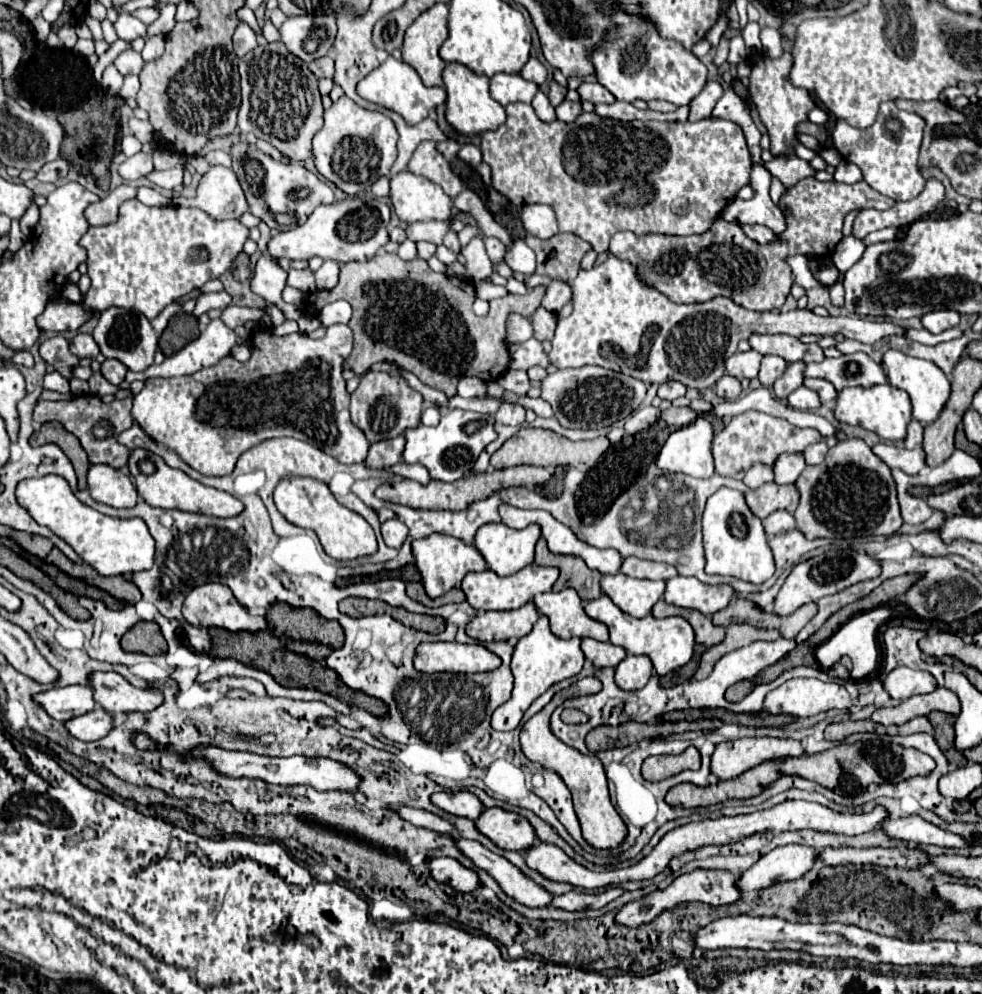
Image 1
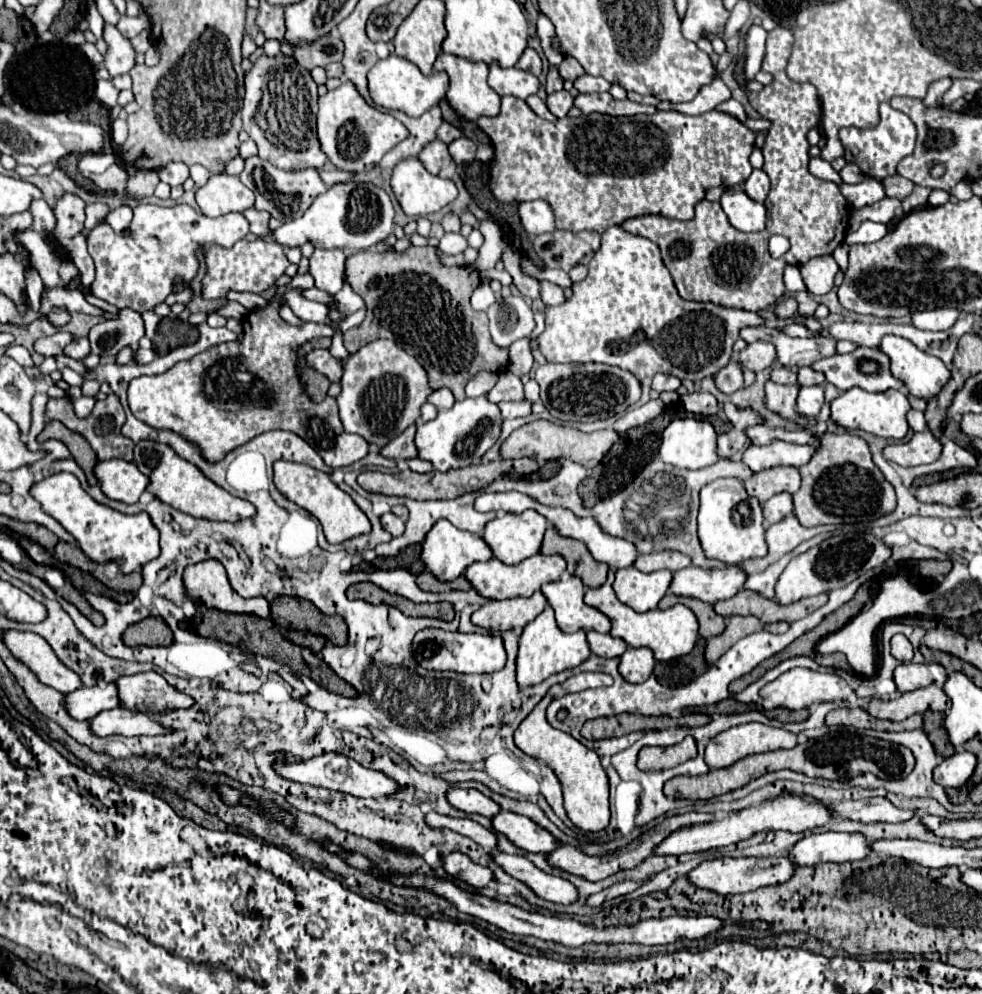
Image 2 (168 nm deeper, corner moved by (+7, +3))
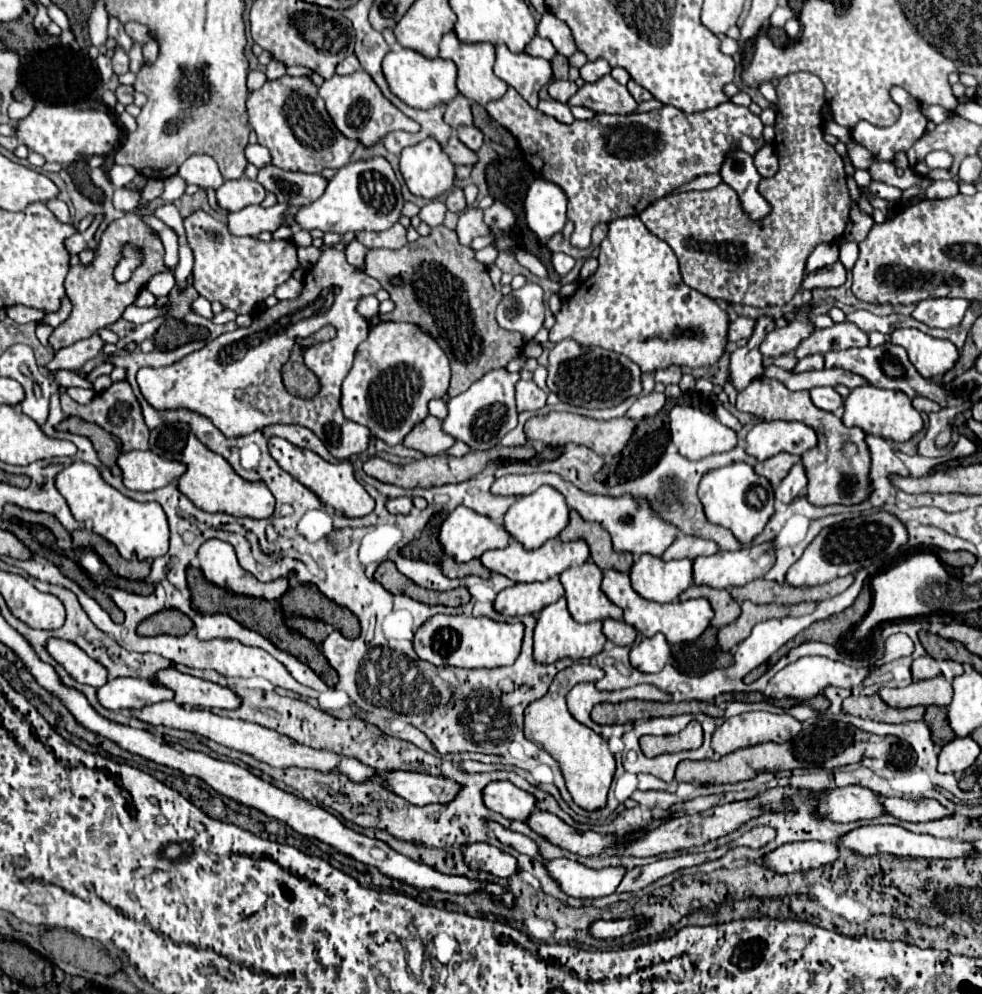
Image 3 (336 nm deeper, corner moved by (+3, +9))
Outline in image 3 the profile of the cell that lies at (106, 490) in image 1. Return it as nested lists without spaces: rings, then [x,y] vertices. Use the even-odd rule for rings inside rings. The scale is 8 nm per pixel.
[[[128,451],[118,457],[124,485],[134,491],[154,491],[178,481],[186,465],[182,461],[168,461],[152,451]]]

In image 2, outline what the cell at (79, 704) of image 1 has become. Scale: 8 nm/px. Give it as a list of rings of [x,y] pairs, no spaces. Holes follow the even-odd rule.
[[[108,683],[104,687],[80,687],[72,693],[66,693],[62,703],[68,715],[76,721],[92,719],[96,713],[120,705],[114,683]]]

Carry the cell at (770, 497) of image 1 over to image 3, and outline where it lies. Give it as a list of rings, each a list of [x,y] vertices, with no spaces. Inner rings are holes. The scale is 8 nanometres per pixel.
[[[778,453],[776,457],[770,457],[770,459],[762,461],[762,463],[756,463],[754,471],[756,471],[758,475],[766,477],[766,479],[772,483],[772,487],[776,487],[776,485],[788,475],[788,471],[792,469],[792,465],[796,465],[798,461],[800,461],[798,455]]]

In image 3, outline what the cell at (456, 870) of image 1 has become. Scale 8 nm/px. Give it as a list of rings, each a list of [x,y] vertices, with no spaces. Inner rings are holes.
[[[474,843],[474,845],[470,845],[466,849],[464,861],[466,861],[466,865],[470,869],[488,871],[488,873],[492,873],[496,877],[510,877],[510,875],[514,875],[518,871],[518,861],[510,853],[498,849],[498,847],[490,845],[490,843]]]

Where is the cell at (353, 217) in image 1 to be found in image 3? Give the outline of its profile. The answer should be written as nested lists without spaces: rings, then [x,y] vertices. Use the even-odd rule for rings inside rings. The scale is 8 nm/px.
[[[374,157],[368,161],[354,161],[346,167],[338,169],[336,175],[330,179],[324,195],[314,203],[302,207],[296,213],[296,223],[302,229],[320,229],[320,231],[334,231],[334,233],[358,233],[358,231],[384,231],[390,229],[400,213],[402,213],[402,193],[400,183],[394,175],[392,165],[384,157]]]

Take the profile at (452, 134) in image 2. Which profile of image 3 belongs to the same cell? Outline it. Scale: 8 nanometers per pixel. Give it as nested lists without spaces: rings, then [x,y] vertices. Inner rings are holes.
[[[458,93],[448,103],[444,119],[452,129],[456,129],[460,125],[472,125],[472,101],[468,97],[464,97],[462,93]]]

